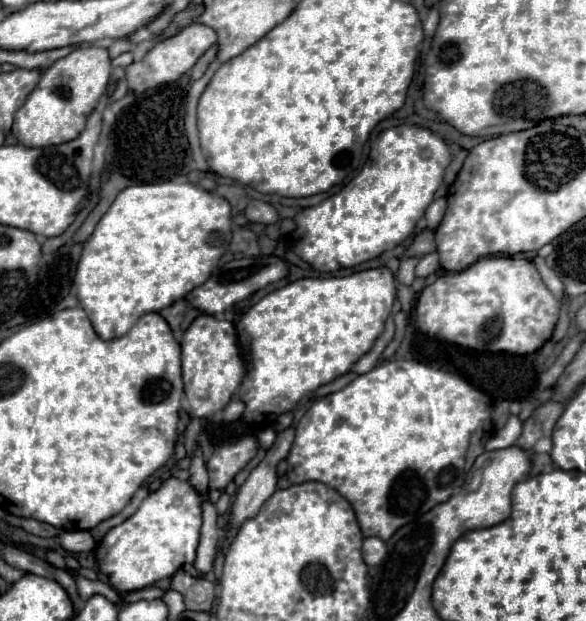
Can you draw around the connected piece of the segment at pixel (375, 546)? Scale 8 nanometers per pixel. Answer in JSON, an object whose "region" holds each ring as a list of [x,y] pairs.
{"region":[[[367,537],[363,541],[363,559],[369,567],[379,565],[385,559],[385,553],[387,553],[385,543],[379,537]]]}

